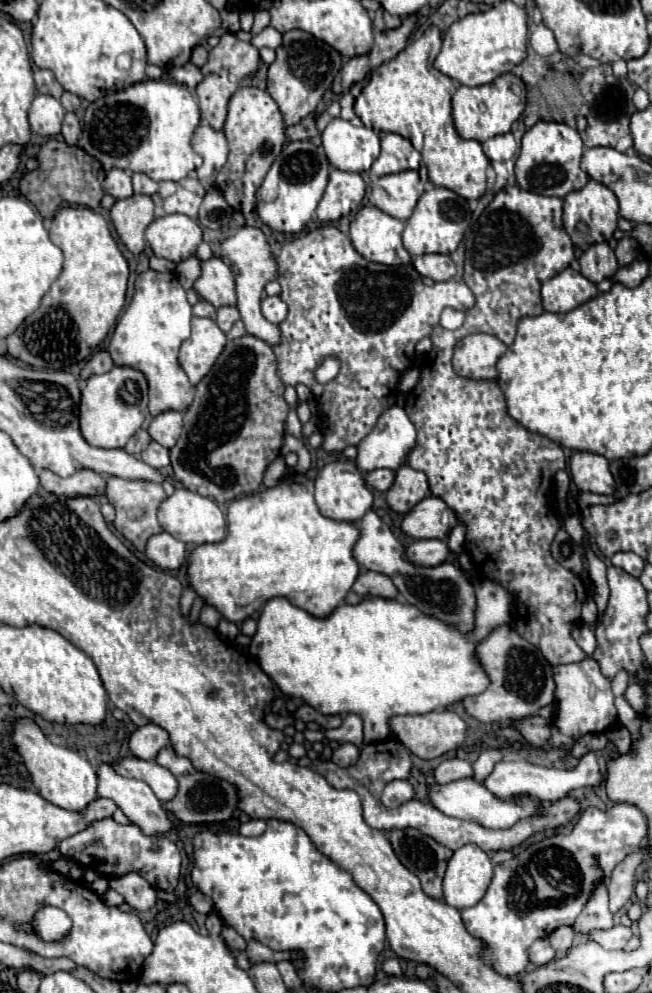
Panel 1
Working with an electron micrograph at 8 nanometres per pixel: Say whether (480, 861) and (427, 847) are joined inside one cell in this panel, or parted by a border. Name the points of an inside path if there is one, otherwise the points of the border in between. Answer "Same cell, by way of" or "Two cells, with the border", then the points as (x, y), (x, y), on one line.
Two cells, with the border (443, 901), (444, 876), (446, 873), (448, 862), (450, 861), (450, 858), (453, 856), (453, 851)

